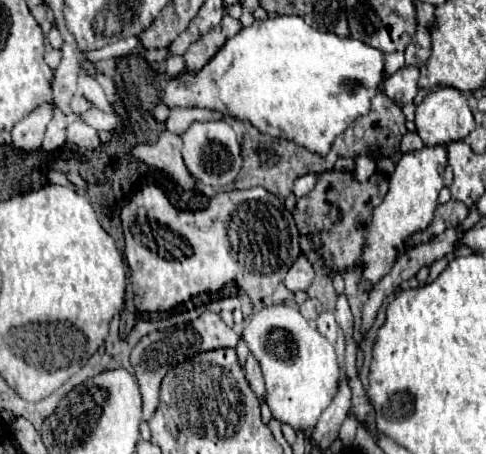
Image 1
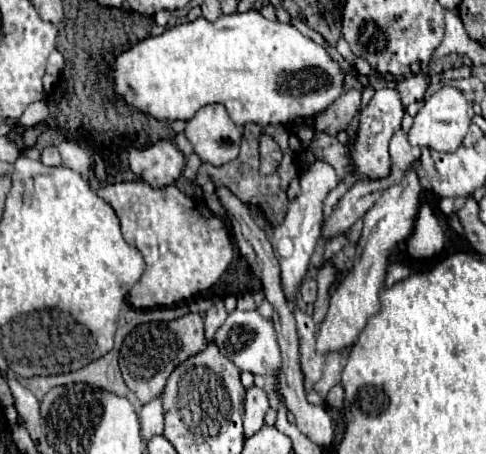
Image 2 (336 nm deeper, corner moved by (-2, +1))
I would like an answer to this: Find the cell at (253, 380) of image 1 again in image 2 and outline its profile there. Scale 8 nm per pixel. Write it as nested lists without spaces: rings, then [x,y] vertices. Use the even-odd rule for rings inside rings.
[[[249,387],[245,397],[245,437],[255,435],[265,425],[265,413],[269,409],[267,393],[259,387]]]

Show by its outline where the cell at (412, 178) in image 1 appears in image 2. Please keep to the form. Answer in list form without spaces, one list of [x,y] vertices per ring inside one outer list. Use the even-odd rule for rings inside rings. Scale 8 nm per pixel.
[[[409,171],[399,183],[385,189],[379,201],[365,213],[363,231],[361,231],[357,253],[353,259],[353,269],[339,283],[337,291],[331,295],[329,311],[321,323],[321,331],[317,339],[319,353],[329,353],[329,351],[337,351],[343,347],[351,347],[357,341],[357,335],[365,327],[367,319],[377,313],[379,291],[385,285],[389,257],[399,245],[403,245],[411,237],[419,207],[421,207],[419,175],[415,171]]]

